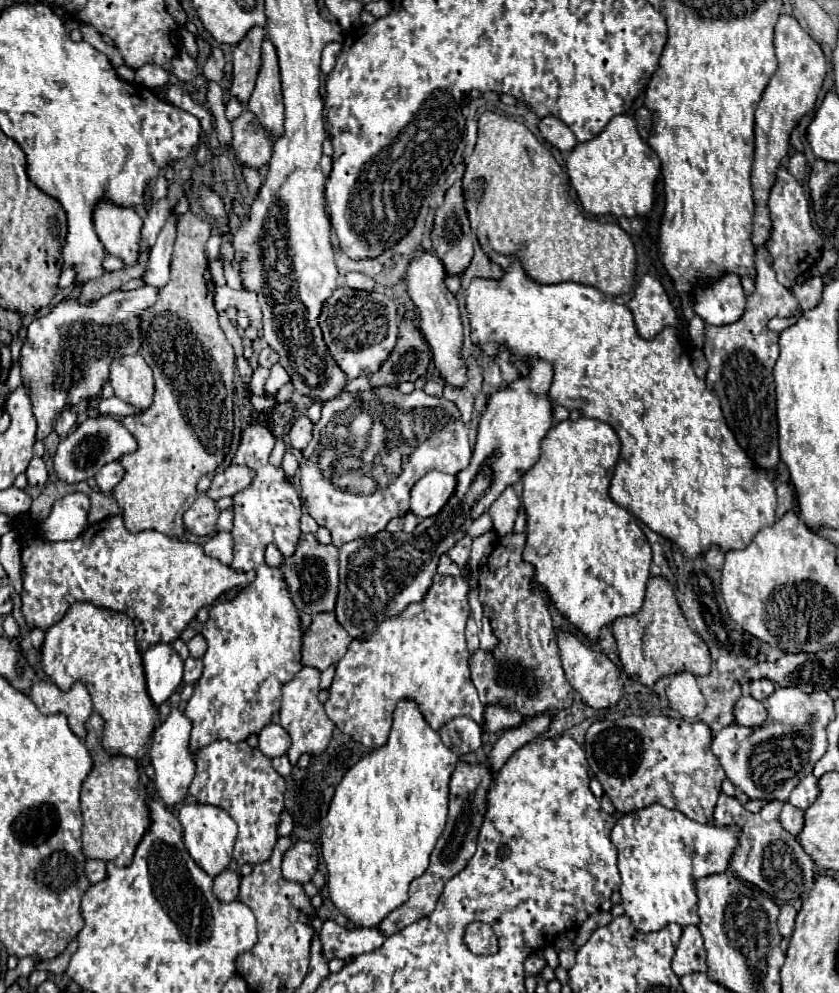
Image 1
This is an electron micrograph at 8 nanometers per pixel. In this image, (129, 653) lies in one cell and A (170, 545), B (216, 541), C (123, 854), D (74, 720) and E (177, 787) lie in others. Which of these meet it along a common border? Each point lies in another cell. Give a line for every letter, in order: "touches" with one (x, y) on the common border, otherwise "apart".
A: touches (106, 608)
B: apart
C: touches (102, 743)
D: touches (70, 687)
E: touches (151, 739)

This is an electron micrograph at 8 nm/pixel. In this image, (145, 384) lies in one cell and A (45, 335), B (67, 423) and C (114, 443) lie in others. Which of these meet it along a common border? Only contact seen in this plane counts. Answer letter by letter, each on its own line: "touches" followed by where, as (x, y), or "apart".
A: touches (118, 358)
B: apart
C: apart

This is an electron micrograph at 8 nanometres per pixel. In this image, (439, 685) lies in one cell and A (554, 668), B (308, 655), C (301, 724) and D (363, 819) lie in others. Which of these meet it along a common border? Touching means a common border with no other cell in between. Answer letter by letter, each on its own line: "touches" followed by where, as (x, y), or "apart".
A: touches (468, 666)
B: touches (346, 651)
C: touches (328, 716)
D: touches (392, 721)

